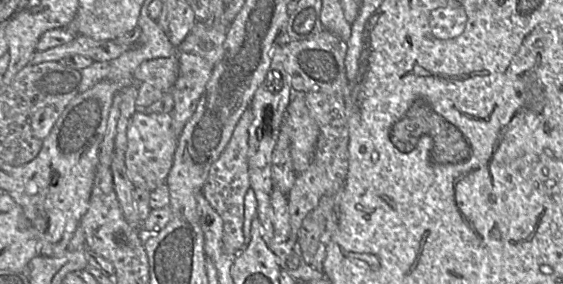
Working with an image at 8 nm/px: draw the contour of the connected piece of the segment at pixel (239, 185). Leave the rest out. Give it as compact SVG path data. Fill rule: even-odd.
M247 109L239 120L232 137L209 170L207 181L202 189L211 208L220 216L223 221L223 247L224 250L233 256L239 254L246 246L243 233L244 224L244 200L250 190L249 180L249 127L254 119L250 109Z

